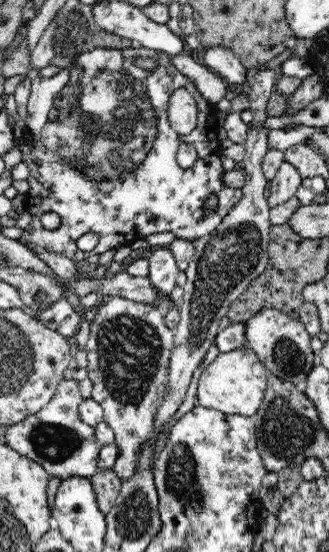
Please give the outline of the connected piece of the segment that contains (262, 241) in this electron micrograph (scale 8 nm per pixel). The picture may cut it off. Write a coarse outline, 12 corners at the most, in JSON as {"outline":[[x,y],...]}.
{"outline":[[268,129],[247,134],[242,198],[193,243],[169,391],[173,422],[220,319],[269,264]]}

